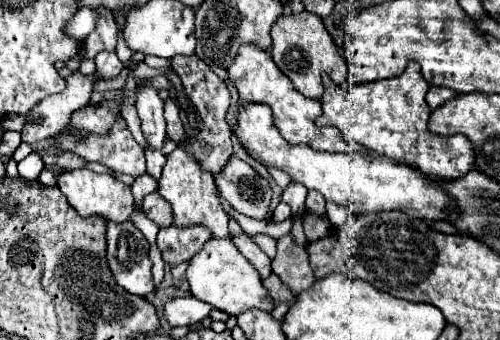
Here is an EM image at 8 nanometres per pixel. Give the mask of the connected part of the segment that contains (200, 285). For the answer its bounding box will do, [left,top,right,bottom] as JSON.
[187,239,273,317]

